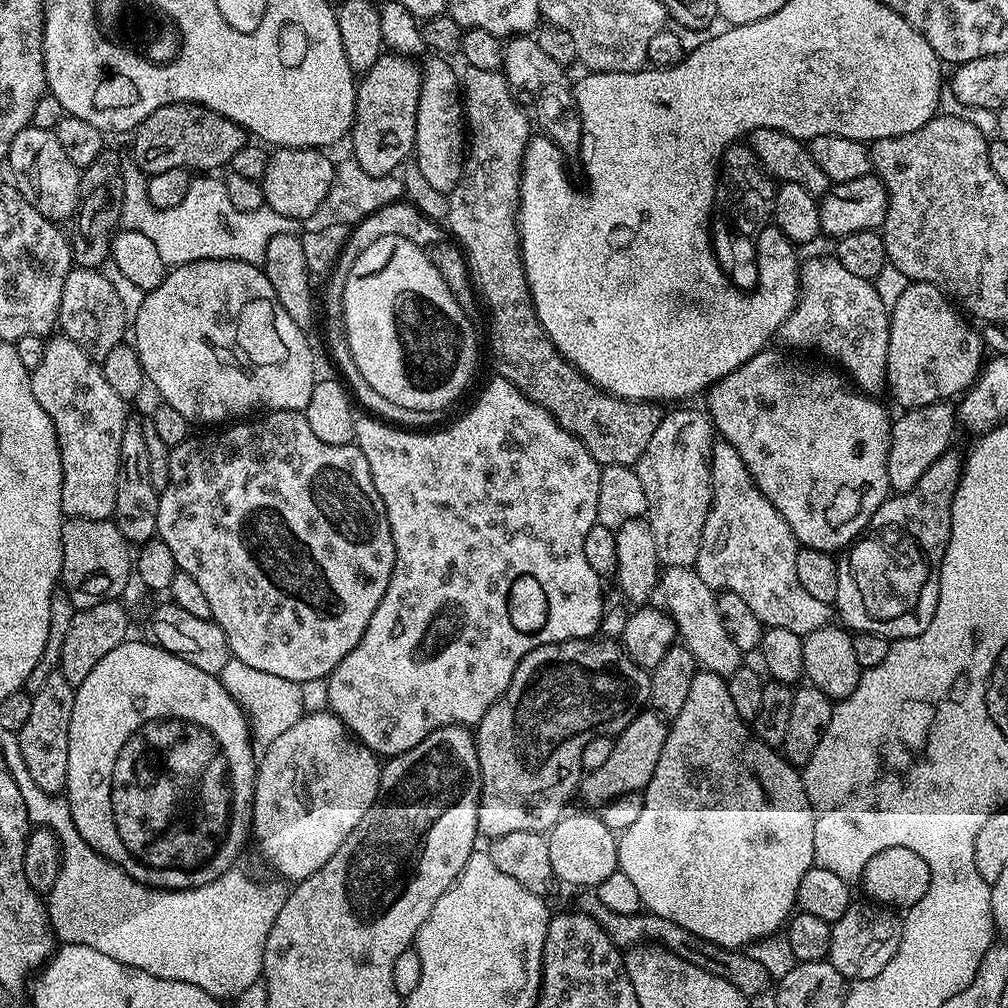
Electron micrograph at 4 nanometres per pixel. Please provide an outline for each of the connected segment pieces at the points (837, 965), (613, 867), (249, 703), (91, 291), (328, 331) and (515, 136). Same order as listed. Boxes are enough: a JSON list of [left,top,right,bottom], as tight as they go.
[[827,902,904,982],[547,812,618,890],[218,658,306,745],[58,267,130,362],[324,222,434,430],[446,67,661,466]]

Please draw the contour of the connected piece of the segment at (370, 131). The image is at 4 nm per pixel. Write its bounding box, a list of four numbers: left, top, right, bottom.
[350,54,422,175]

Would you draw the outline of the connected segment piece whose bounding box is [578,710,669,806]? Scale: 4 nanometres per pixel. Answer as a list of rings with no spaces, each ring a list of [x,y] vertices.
[[[641,710],[636,717],[615,737],[614,754],[598,770],[587,773],[581,779],[579,795],[584,795],[588,804],[603,806],[614,798],[631,792],[643,793],[650,778],[654,778],[654,766],[658,766],[658,758],[662,754],[662,746],[668,737],[669,725],[665,717],[655,710]]]

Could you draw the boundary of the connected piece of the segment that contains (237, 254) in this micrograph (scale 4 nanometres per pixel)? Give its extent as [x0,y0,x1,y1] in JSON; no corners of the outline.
[123,184,301,266]

